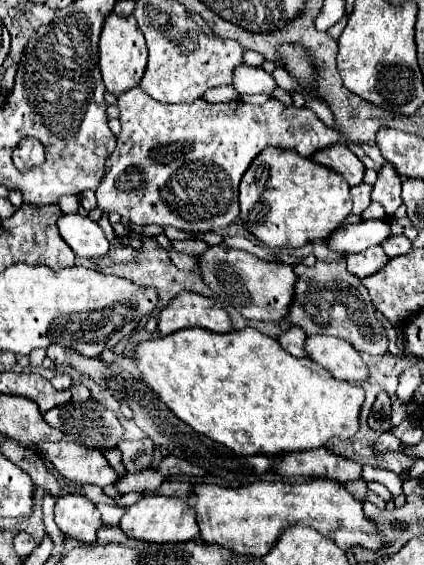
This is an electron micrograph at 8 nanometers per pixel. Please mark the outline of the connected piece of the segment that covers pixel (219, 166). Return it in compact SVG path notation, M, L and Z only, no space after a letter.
M133 87L119 95L121 133L117 147L107 157L105 177L97 189L97 207L103 213L119 213L133 225L173 225L191 233L207 233L229 227L239 217L239 181L249 163L265 147L295 149L303 157L315 151L343 143L343 135L327 127L309 107L285 107L279 99L269 99L265 105L249 105L243 101L229 101L211 105L203 99L191 105L169 105L149 97L141 87Z

